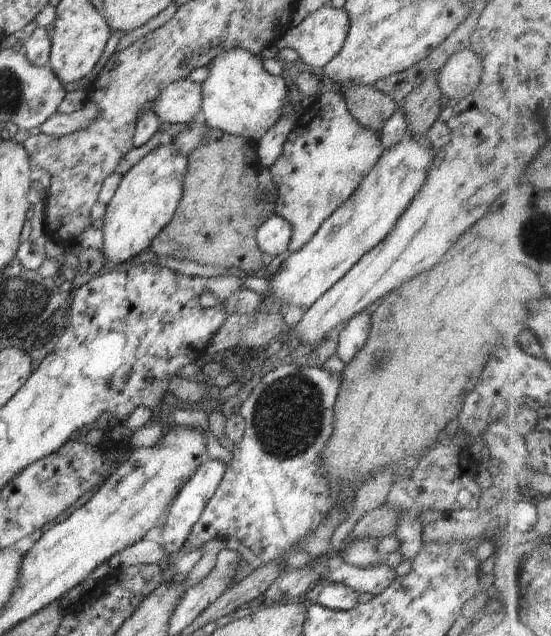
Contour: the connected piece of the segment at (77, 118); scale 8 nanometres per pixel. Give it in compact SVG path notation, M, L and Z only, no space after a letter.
M87 100L84 106L71 113L53 114L46 122L40 125L42 133L61 137L71 132L88 128L92 122L96 122L100 110L92 100Z

